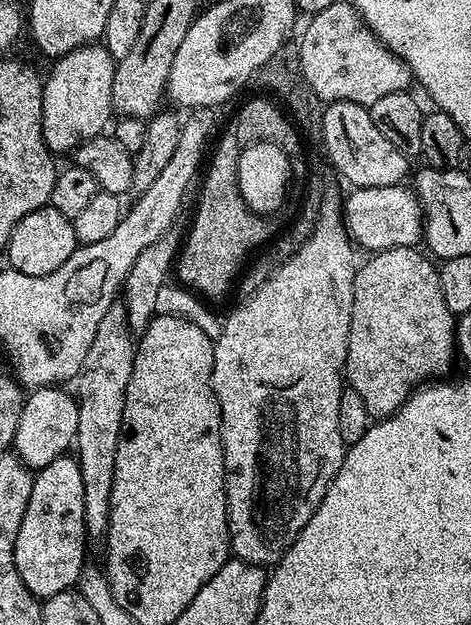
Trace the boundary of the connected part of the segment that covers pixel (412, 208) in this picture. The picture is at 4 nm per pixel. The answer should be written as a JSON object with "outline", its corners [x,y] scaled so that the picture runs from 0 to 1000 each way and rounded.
{"outline":[[[860,296],[817,298],[815,301],[745,302],[730,317],[735,366],[745,382],[777,403],[822,400],[834,394],[887,394],[900,381],[896,330],[877,302]]]}

